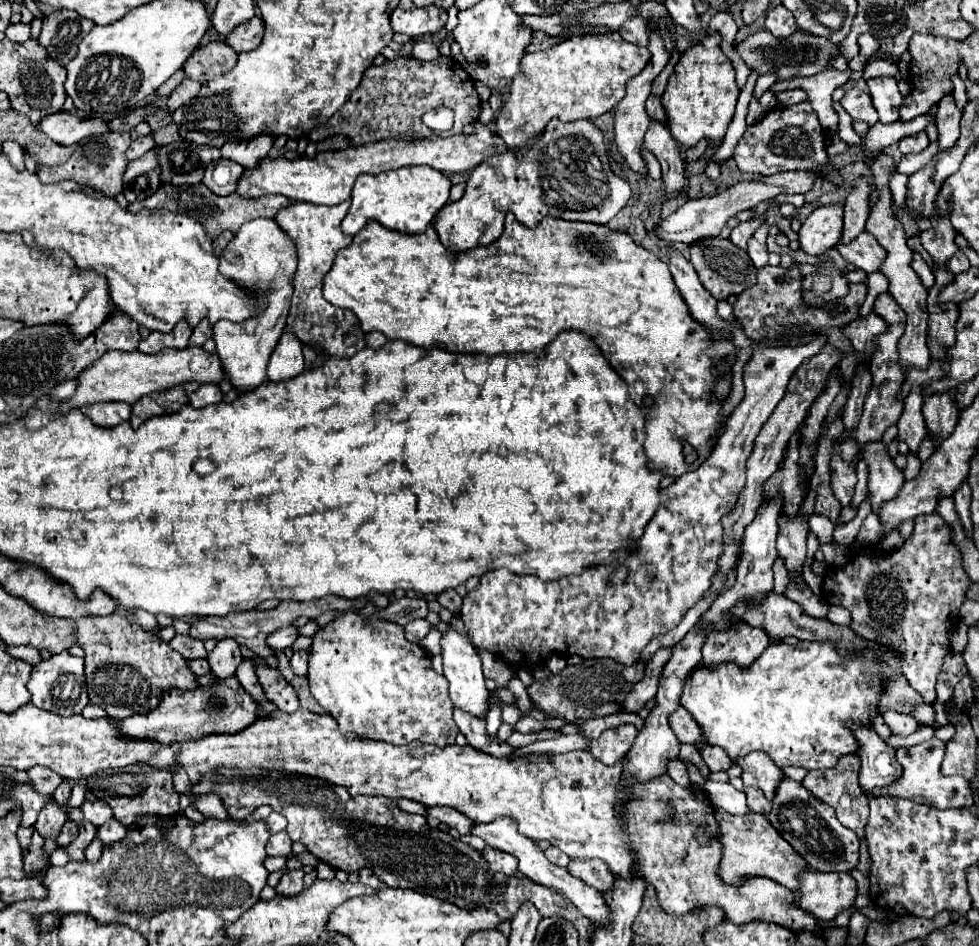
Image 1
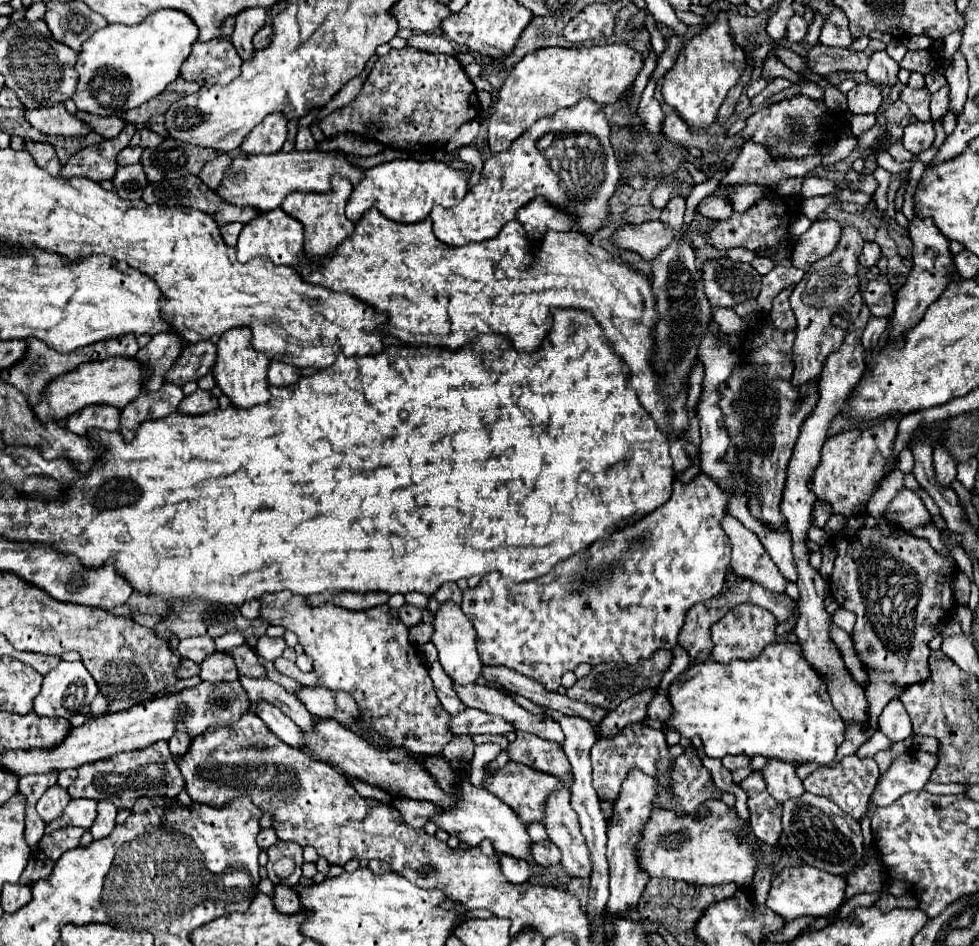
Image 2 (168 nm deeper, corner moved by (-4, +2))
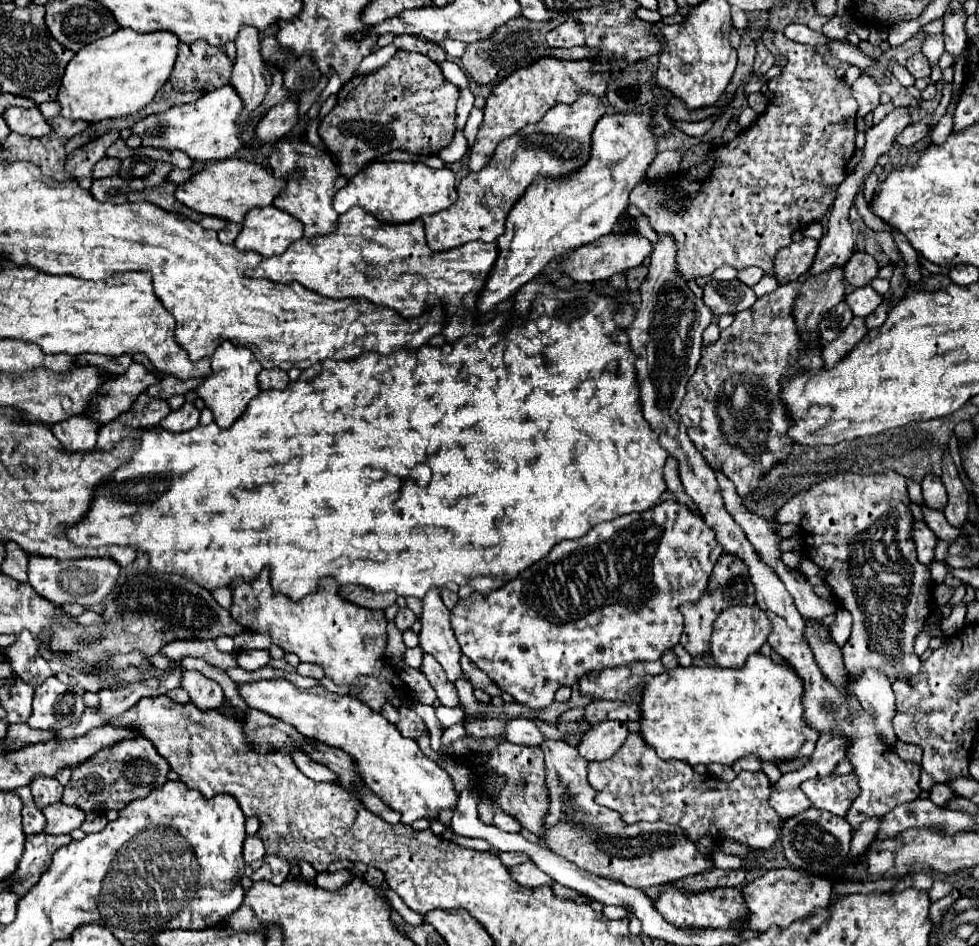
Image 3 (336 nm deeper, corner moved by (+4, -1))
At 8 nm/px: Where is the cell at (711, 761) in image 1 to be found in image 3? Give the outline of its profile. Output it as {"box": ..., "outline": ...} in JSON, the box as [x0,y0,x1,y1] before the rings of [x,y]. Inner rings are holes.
{"box":[732,756,762,772],"outline":[[[744,756],[744,758],[738,760],[732,768],[734,768],[734,772],[742,772],[742,770],[758,772],[758,770],[762,770],[762,762],[760,762],[756,756]]]}

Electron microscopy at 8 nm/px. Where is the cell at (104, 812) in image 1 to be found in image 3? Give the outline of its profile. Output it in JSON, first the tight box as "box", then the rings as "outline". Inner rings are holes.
{"box":[44,802,84,834],"outline":[[[62,802],[50,804],[44,810],[46,816],[46,832],[48,834],[70,834],[72,830],[80,828],[80,824],[84,822],[84,812],[80,812],[80,808],[74,806],[66,806]]]}

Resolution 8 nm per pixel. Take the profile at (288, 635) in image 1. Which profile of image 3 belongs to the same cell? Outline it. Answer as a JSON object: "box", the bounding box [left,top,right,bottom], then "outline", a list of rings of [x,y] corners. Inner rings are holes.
{"box":[234,650,270,672],"outline":[[[244,650],[244,652],[234,652],[234,658],[236,658],[238,668],[248,670],[248,672],[260,670],[260,668],[264,668],[264,666],[270,662],[268,650]]]}

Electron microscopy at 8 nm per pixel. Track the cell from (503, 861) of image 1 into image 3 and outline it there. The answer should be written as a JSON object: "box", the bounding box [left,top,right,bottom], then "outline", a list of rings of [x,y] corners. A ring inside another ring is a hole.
{"box":[510,862,554,888],"outline":[[[524,862],[524,864],[516,866],[516,868],[512,868],[510,874],[514,876],[514,880],[518,880],[518,884],[528,886],[528,888],[554,884],[554,880],[550,880],[550,876],[546,876],[536,864],[530,864],[530,862]]]}

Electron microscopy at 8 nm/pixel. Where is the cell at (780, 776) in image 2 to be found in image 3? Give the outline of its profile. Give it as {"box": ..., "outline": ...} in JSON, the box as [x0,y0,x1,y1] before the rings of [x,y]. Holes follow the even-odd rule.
{"box":[770,788,812,820],"outline":[[[772,788],[770,806],[778,812],[778,816],[782,820],[788,820],[790,816],[796,816],[798,812],[804,812],[812,804],[810,804],[810,800],[804,796],[804,792],[800,788],[782,790],[782,792],[778,792],[776,788]]]}

